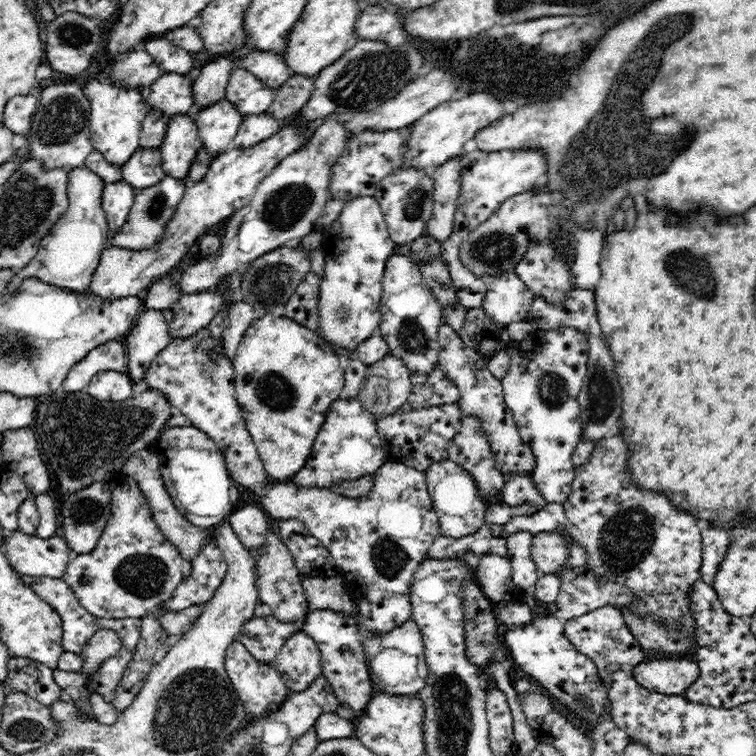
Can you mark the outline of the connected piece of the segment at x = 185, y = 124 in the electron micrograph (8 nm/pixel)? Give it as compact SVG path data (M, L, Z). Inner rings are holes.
M190 113L173 116L173 119L167 122L164 140L158 148L161 152L162 170L164 170L166 175L172 175L178 180L185 182L188 169L194 160L196 151L200 148L201 140L198 136L194 117Z

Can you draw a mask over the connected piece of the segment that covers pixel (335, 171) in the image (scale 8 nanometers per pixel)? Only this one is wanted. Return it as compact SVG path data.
M410 127L396 130L370 131L365 130L347 140L344 152L330 172L330 186L328 186L329 198L336 197L348 202L359 196L373 196L377 190L377 184L383 178L395 173L401 164L401 152L405 136Z

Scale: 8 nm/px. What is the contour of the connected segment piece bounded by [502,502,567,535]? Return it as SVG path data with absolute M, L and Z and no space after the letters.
M546 503L541 509L538 509L533 516L518 516L512 518L502 529L509 535L516 533L521 529L527 532L538 534L539 532L561 532L565 531L565 510L562 503Z

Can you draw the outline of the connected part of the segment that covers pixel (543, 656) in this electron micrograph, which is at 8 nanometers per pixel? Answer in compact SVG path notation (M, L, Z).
M554 614L536 616L528 624L505 627L502 630L502 639L510 652L510 658L515 662L515 667L549 694L555 700L562 716L566 716L588 738L592 737L600 718L613 720L607 685L600 678L599 669L592 659L578 652L564 634L564 620L556 618Z

